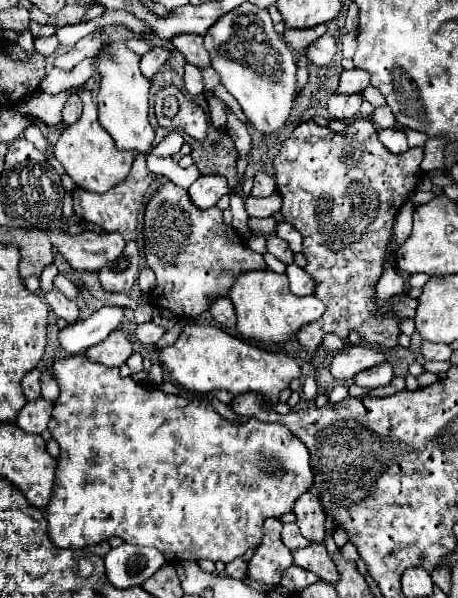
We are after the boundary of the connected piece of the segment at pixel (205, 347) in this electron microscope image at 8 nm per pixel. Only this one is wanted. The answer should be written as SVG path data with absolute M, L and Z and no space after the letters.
M189 324L173 346L159 350L159 360L177 386L191 392L227 390L231 394L261 392L269 402L277 404L281 390L289 388L301 376L301 364L285 352L269 352L245 340L239 340L219 326Z

